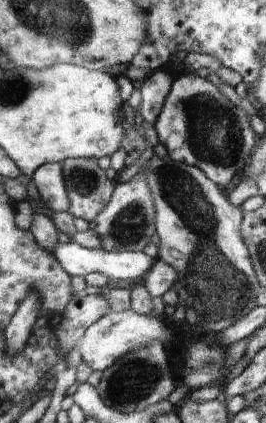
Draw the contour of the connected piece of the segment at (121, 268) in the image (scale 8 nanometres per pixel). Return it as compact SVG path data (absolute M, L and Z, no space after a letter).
M72 240L59 243L54 254L72 279L98 272L116 282L122 280L134 284L141 282L155 262L143 251L94 251Z

